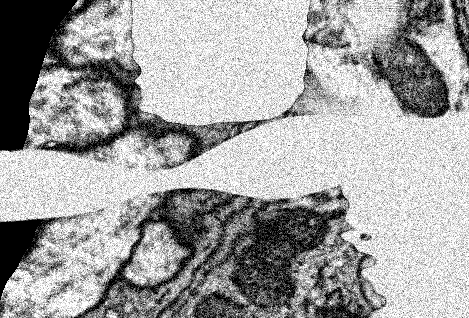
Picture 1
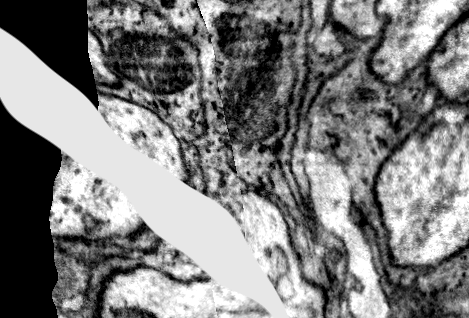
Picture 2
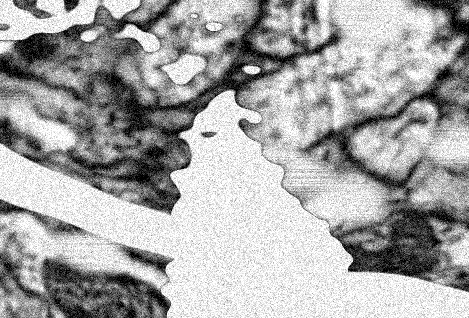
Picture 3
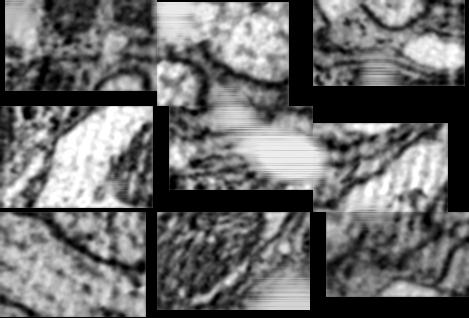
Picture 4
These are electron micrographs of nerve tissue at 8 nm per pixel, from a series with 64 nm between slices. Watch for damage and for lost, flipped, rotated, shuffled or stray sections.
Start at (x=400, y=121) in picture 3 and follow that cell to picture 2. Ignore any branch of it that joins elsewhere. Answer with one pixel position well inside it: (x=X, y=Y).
(x=352, y=10)

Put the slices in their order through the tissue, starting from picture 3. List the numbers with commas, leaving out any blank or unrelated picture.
3, 4, 1, 2

